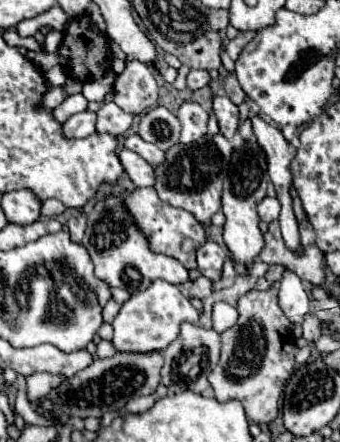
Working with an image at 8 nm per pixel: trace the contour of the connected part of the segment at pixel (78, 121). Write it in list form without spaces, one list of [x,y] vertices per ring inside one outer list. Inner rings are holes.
[[[81,111],[71,115],[65,123],[63,123],[63,135],[65,137],[87,137],[95,133],[95,111]]]

